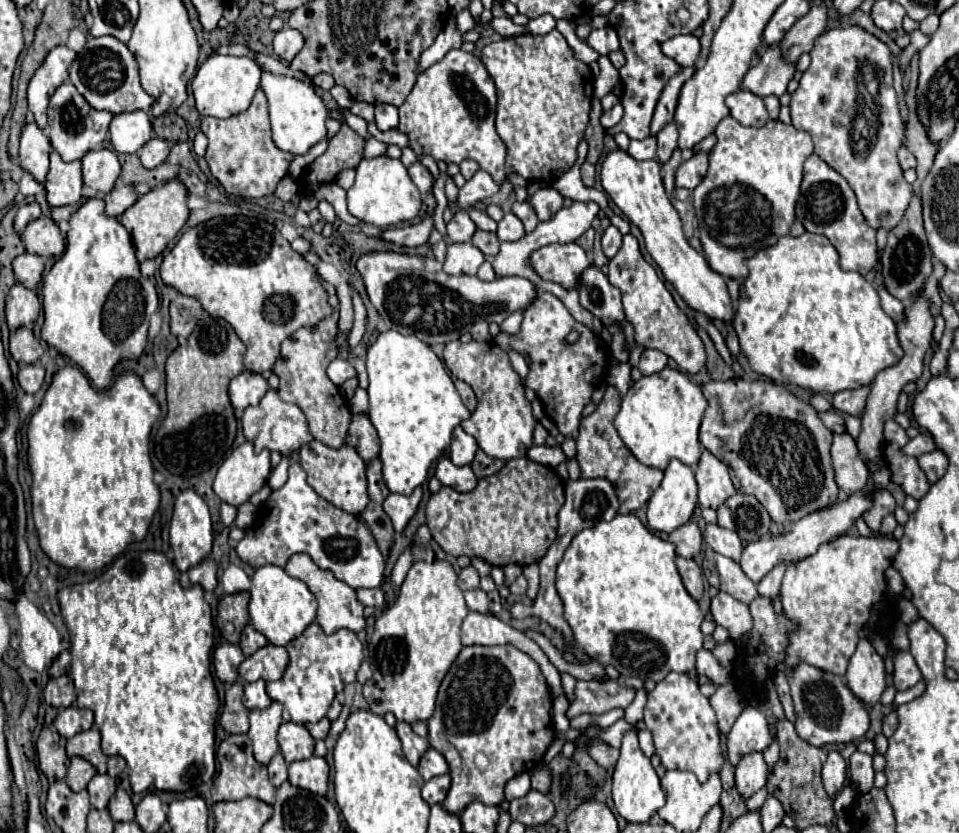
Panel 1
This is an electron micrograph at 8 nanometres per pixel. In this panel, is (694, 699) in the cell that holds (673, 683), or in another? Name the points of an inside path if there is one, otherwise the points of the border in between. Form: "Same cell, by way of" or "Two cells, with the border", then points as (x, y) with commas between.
Same cell, by way of (682, 694)

